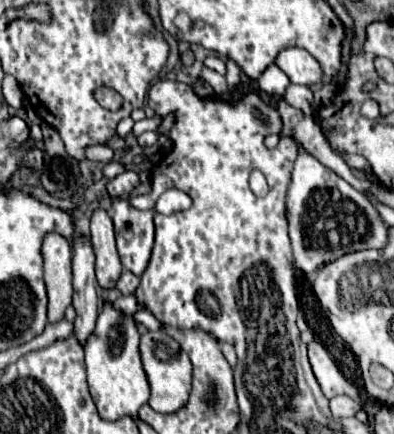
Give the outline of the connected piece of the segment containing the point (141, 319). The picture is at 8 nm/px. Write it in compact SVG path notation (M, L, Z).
M147 309L137 311L137 313L133 315L133 321L135 321L135 323L141 323L141 325L143 325L143 327L147 327L149 331L159 331L159 327L161 327L161 321L159 321L159 319L155 319L155 317L153 317L153 313L151 313L151 311L147 311Z

